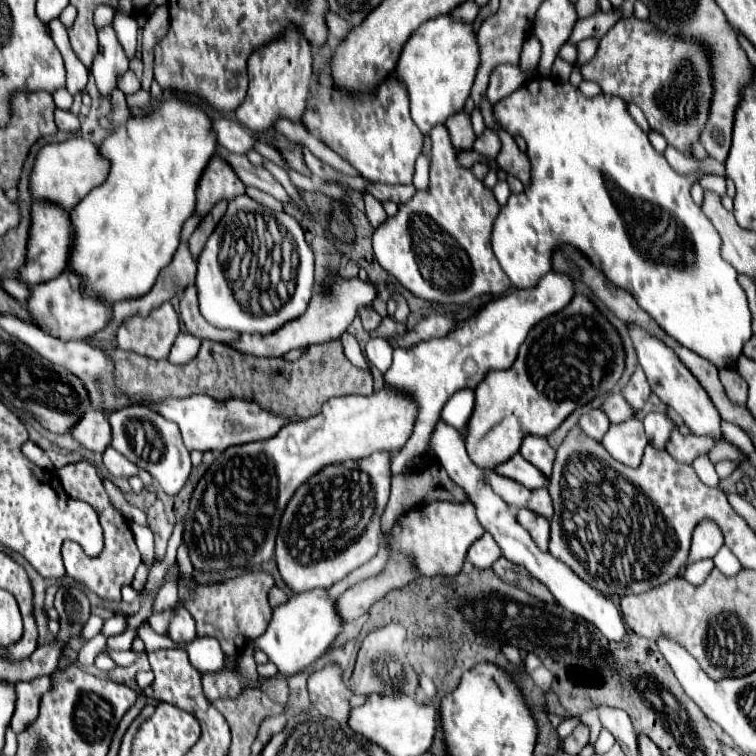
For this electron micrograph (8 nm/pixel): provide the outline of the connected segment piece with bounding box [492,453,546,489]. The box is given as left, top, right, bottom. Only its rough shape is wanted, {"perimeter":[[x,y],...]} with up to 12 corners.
{"perimeter":[[520,453],[492,471],[528,487],[546,487],[544,475]]}

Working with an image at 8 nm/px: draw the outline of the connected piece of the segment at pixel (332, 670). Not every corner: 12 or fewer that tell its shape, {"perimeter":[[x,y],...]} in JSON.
{"perimeter":[[338,665],[312,673],[308,691],[320,715],[348,721],[352,691]]}

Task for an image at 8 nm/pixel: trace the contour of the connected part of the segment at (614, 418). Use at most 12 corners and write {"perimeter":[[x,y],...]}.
{"perimeter":[[610,393],[600,409],[610,423],[622,423],[632,417],[632,409],[620,393]]}

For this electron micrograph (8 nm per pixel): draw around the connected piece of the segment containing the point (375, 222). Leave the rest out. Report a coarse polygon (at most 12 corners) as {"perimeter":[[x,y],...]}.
{"perimeter":[[370,195],[364,197],[366,217],[374,229],[388,219],[382,205]]}

